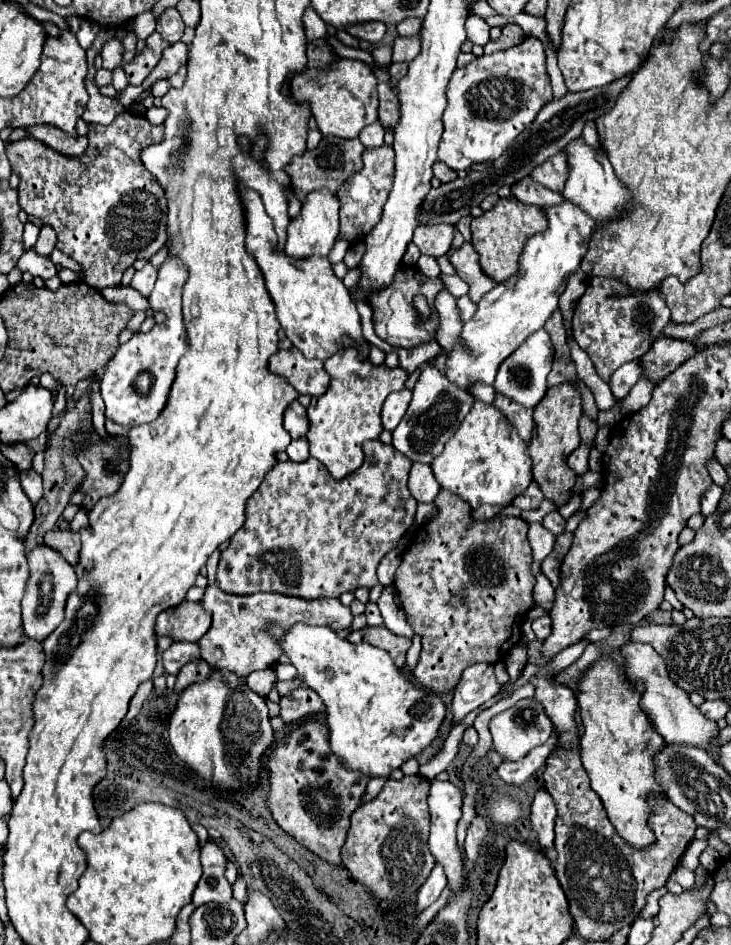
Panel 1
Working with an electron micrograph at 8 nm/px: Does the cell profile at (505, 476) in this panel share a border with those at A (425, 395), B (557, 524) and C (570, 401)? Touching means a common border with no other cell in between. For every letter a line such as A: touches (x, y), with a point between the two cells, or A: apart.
A: touches (454, 432)
B: apart
C: touches (531, 461)

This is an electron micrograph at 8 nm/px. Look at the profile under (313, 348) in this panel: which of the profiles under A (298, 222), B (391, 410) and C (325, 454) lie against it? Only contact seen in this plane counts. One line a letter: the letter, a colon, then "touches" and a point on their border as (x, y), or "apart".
A: touches (303, 258)
B: apart
C: touches (359, 353)

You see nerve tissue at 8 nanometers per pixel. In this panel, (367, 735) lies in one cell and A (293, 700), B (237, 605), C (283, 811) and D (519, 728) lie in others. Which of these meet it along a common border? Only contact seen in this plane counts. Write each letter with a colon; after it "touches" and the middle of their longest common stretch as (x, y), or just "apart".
A: touches (317, 696)
B: touches (304, 623)
C: touches (336, 755)
D: apart

